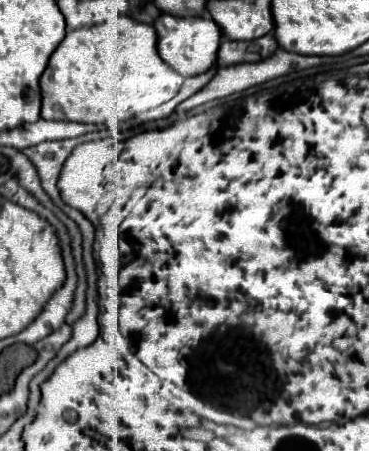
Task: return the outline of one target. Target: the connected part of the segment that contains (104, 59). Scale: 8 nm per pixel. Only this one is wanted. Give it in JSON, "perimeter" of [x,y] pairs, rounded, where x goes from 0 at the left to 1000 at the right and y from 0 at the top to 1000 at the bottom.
{"perimeter":[[[322,35],[317,44],[182,71],[111,169],[111,262],[322,275],[458,226],[491,191],[496,169],[425,115],[420,62],[350,35]]]}

